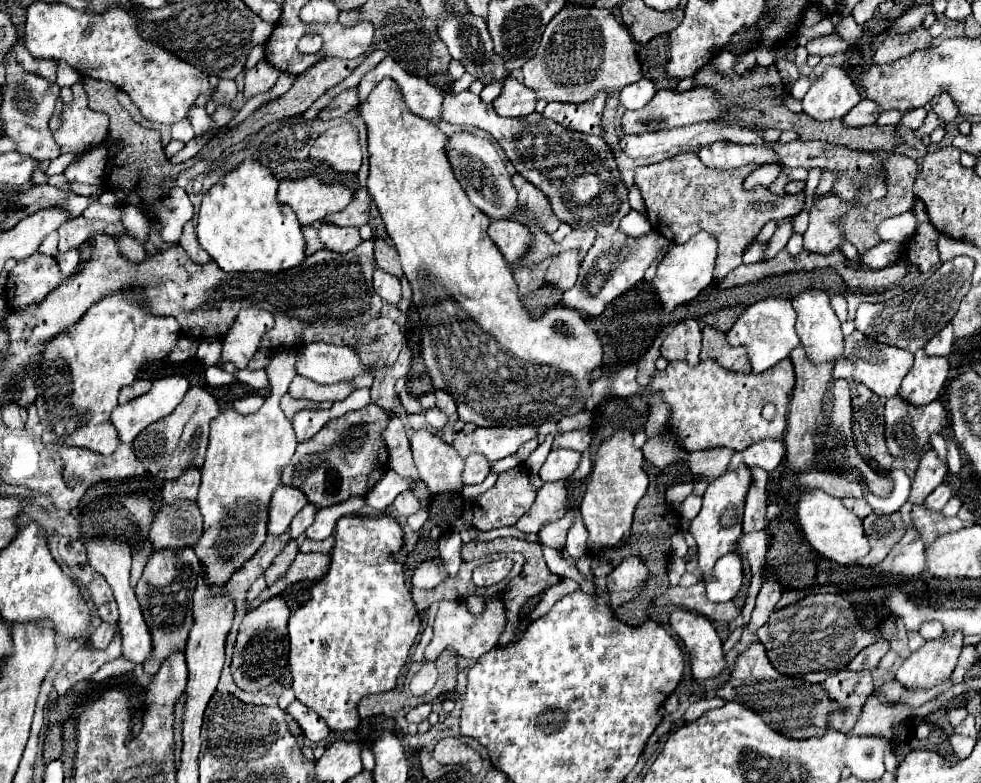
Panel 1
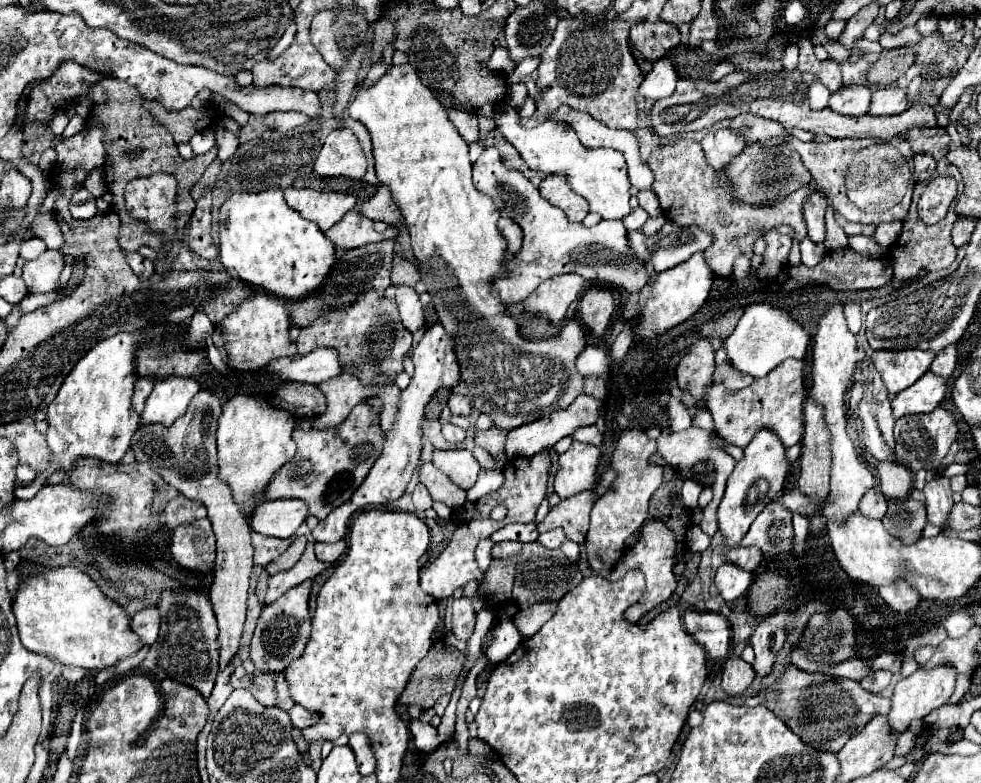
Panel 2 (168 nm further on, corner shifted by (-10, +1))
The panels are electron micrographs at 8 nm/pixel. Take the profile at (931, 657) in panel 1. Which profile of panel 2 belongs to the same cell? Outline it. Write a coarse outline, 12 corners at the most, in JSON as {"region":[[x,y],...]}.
{"region":[[917,669],[895,685],[893,733],[945,705],[955,669]]}

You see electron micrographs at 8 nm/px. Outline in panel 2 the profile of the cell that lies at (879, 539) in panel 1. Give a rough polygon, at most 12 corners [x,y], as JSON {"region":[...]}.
{"region":[[889,501],[885,529],[907,545],[921,539],[925,503]]}

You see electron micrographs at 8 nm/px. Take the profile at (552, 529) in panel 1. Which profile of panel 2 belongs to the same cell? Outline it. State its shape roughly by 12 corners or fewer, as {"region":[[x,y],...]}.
{"region":[[561,527],[541,533],[537,541],[557,549],[565,539]]}

